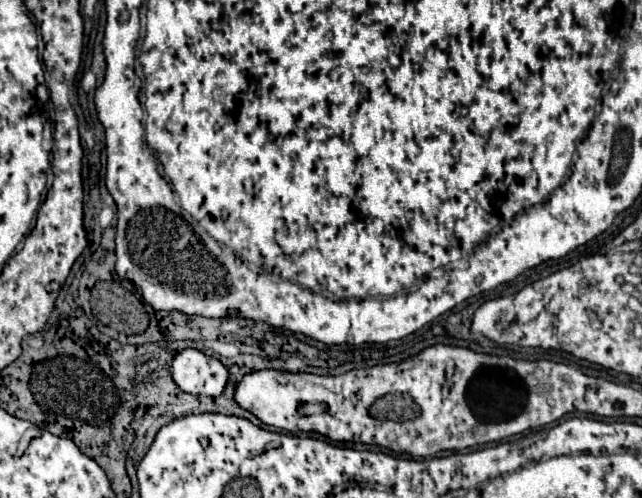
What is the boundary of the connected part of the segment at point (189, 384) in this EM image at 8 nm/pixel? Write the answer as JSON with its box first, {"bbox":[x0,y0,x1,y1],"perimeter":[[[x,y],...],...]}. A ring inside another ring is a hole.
{"bbox":[172,348,228,396],"perimeter":[[[186,348],[172,362],[172,378],[184,392],[220,396],[228,382],[228,370],[220,360]]]}

